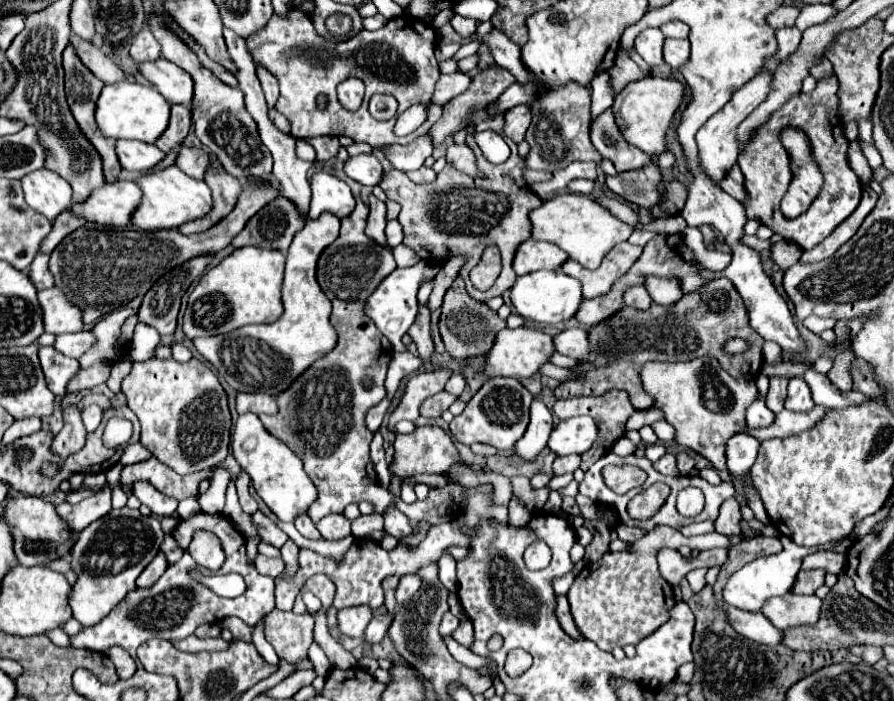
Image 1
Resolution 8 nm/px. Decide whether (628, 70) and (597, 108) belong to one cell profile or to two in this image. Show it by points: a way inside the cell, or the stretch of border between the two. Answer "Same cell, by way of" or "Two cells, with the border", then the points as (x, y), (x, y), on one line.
Two cells, with the border (609, 72), (610, 85), (612, 85), (612, 91), (614, 91), (617, 94)

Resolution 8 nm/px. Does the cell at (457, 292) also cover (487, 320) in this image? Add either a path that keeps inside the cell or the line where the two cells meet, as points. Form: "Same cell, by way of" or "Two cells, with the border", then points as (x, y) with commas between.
Same cell, by way of (472, 306)

